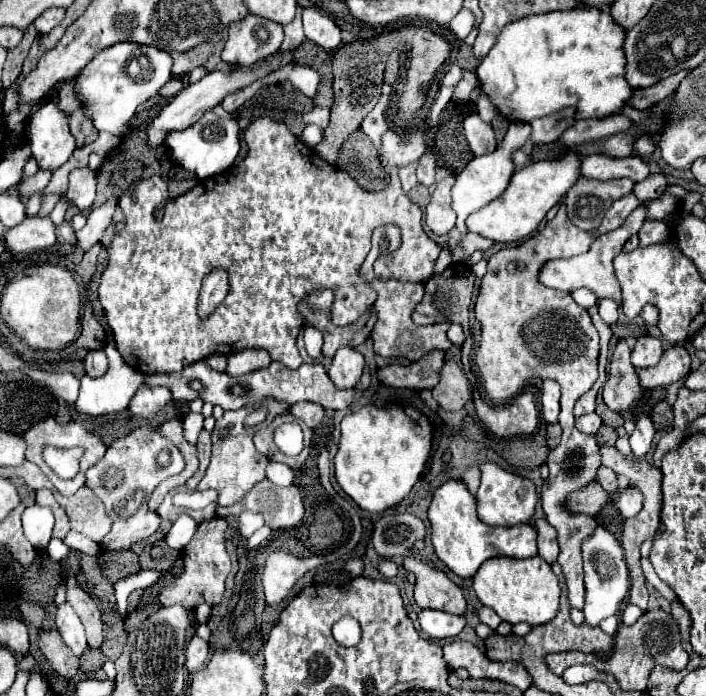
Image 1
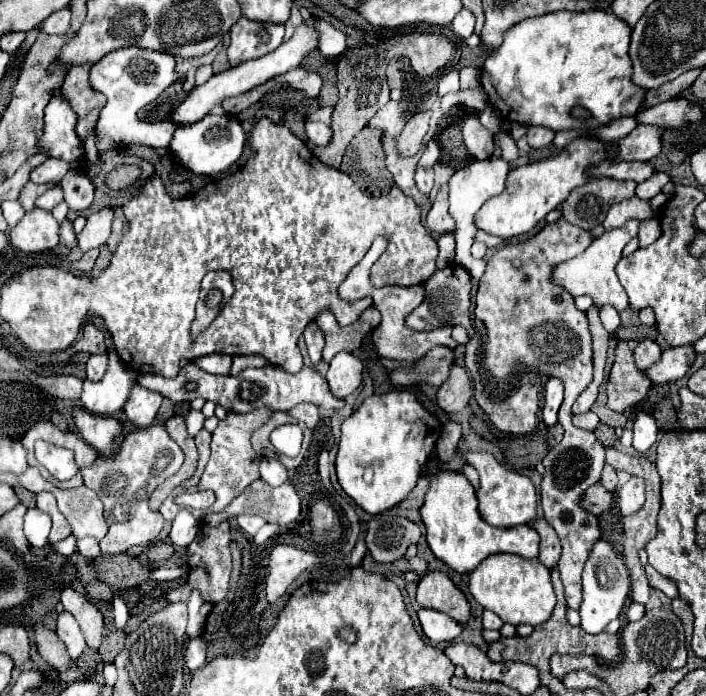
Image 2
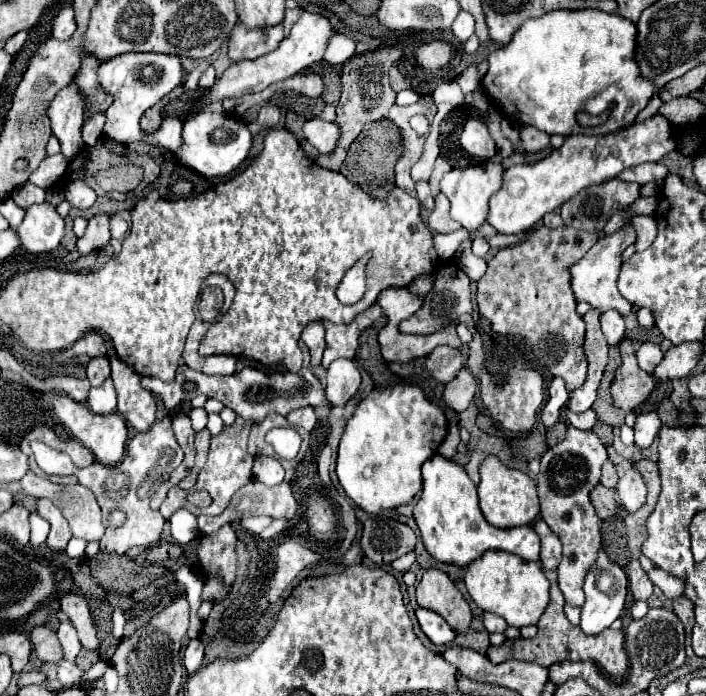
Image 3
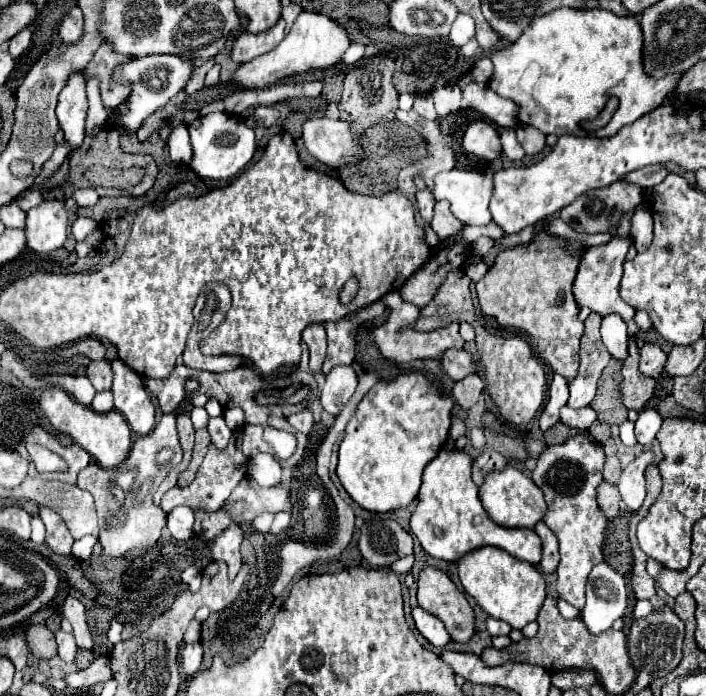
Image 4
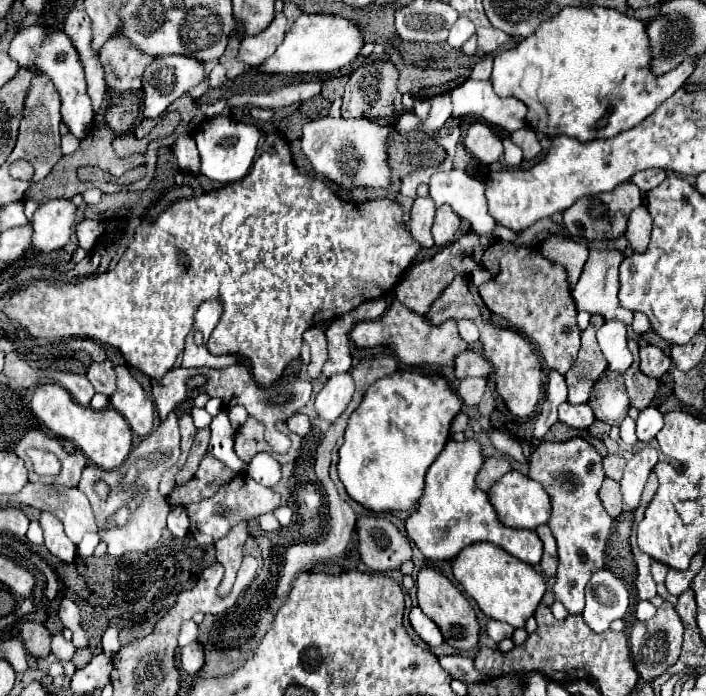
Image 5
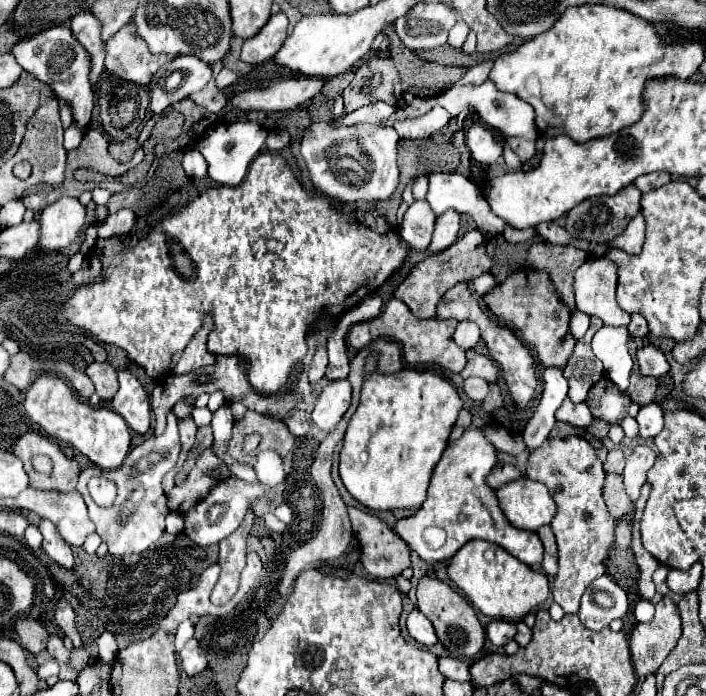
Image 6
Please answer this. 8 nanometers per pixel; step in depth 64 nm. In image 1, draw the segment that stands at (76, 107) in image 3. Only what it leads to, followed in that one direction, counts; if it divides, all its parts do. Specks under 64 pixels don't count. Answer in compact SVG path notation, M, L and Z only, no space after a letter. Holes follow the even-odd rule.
M44 102L42 108L30 116L30 120L26 122L26 136L32 142L32 154L40 170L50 170L50 172L58 170L76 150L76 142L68 132L68 116L62 116L62 112L56 108L54 102Z

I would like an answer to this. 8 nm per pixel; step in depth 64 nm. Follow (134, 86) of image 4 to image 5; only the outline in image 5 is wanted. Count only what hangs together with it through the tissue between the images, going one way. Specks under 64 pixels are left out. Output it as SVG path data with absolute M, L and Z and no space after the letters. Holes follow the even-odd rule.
M160 56L152 64L146 66L144 76L142 76L142 108L140 108L140 118L148 120L154 118L156 114L164 112L168 104L172 104L176 98L186 94L190 88L200 84L206 78L202 62L188 58L188 56Z

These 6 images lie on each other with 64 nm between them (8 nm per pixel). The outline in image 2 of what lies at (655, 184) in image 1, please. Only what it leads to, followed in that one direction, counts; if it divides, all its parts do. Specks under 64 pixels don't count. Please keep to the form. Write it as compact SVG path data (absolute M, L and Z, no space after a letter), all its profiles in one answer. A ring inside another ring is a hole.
M654 172L652 178L648 178L648 180L644 180L644 182L640 182L640 184L636 186L636 196L650 200L650 198L658 196L658 194L662 192L664 184L668 184L668 182L670 182L668 174L664 174L664 172Z

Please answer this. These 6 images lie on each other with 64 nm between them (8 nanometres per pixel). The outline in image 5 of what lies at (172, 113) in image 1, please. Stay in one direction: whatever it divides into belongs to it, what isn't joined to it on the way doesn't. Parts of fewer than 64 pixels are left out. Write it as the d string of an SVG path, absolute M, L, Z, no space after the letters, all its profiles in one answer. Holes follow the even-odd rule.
M300 14L278 50L252 70L256 74L326 74L348 66L360 52L364 40L358 24L328 14Z

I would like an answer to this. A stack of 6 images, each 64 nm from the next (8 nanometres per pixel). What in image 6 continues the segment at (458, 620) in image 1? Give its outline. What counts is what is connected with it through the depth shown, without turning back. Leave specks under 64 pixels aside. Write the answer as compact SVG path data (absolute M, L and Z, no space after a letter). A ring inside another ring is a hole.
M416 608L408 614L408 620L406 620L406 626L408 626L408 632L414 640L418 640L420 644L424 646L434 646L438 642L438 636L434 632L434 626L432 622L428 622L426 616L422 616L422 612Z

